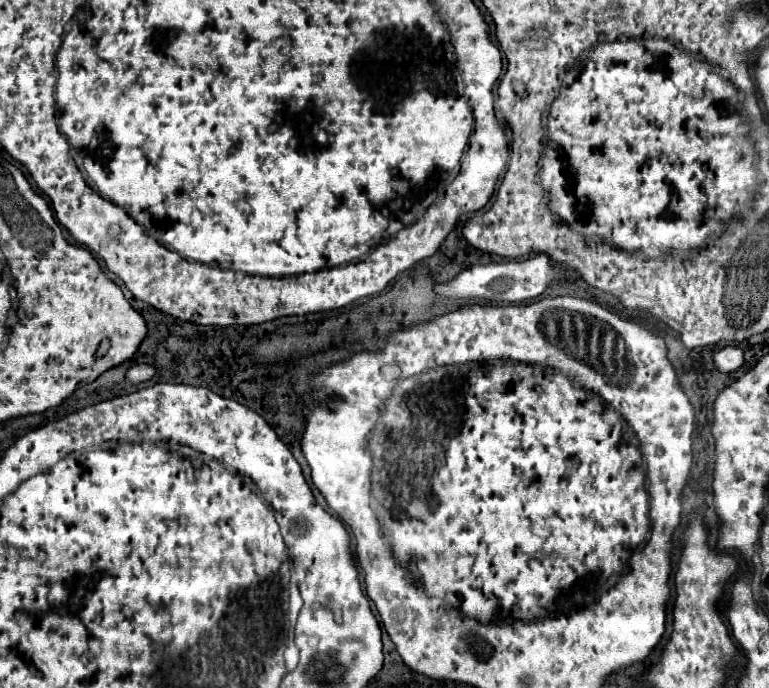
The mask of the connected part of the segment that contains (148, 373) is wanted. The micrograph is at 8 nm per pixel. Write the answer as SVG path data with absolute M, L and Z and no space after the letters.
M132 364L126 372L126 378L132 382L132 384L140 384L140 382L146 382L154 376L154 368L150 364Z

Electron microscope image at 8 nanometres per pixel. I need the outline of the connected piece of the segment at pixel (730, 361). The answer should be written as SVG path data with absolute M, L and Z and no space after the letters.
M724 346L722 350L718 350L714 354L714 364L716 364L718 372L722 372L722 374L736 372L744 364L742 348L738 348L738 346Z

